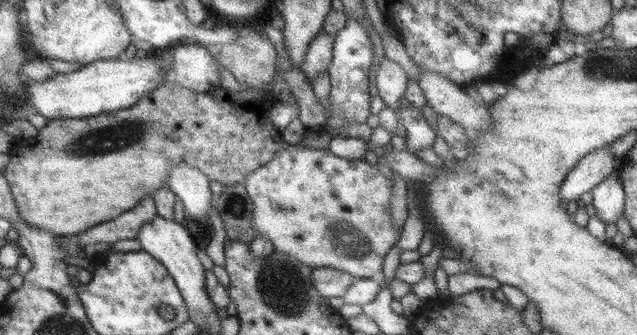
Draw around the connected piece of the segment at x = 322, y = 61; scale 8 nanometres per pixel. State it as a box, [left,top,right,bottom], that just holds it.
[300,33,333,85]

